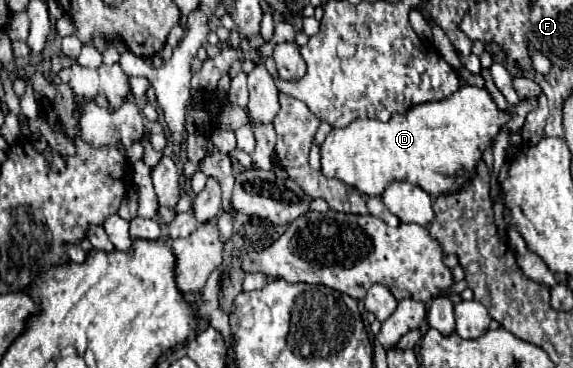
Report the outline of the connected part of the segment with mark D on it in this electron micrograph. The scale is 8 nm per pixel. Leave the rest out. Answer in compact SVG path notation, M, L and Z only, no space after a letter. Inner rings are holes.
M463 85L457 93L441 101L413 105L413 109L395 113L385 123L379 119L355 119L343 129L331 129L321 143L321 173L329 179L339 179L345 185L351 185L365 195L381 195L393 181L409 181L425 189L431 197L459 193L475 177L483 151L491 147L509 119L509 111L501 111L485 87Z

